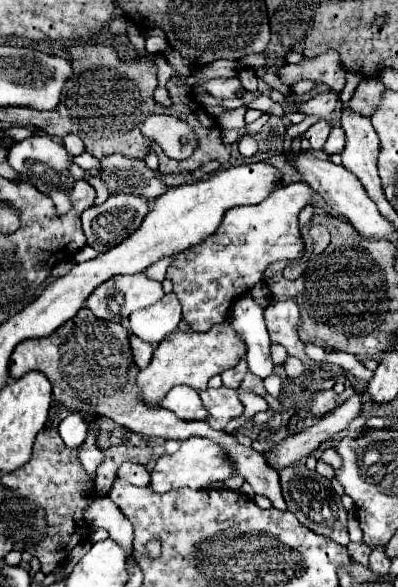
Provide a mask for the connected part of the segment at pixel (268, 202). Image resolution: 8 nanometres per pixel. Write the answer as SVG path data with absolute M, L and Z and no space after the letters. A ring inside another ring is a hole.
M307 182L279 186L255 206L229 210L221 226L209 238L187 252L177 254L175 264L167 270L167 278L173 282L173 292L183 306L183 320L189 322L191 330L207 332L211 326L225 322L231 300L261 282L269 264L301 258L305 246L297 226L297 216L305 206L313 204L313 200L315 192Z

